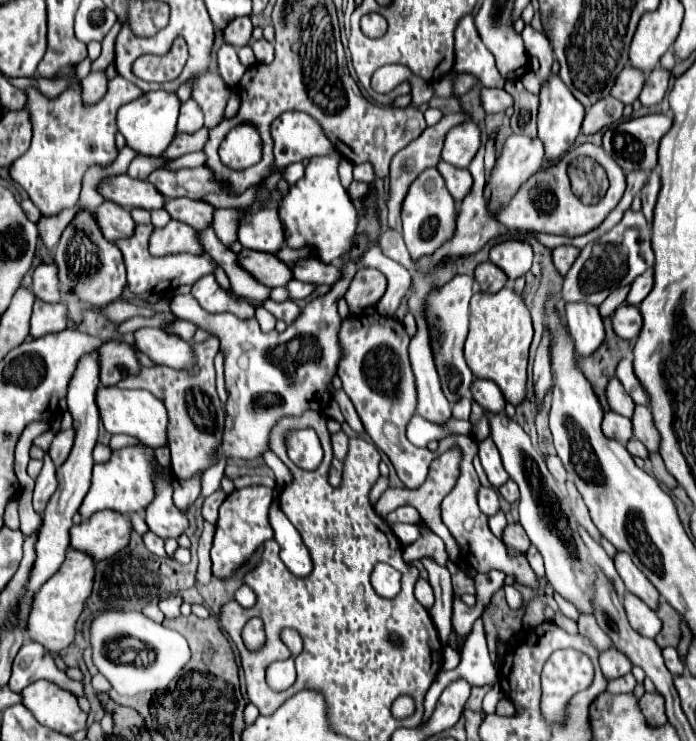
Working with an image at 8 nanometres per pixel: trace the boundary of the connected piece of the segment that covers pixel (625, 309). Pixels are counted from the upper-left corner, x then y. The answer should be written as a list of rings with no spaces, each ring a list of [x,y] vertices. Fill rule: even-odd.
[[[622,304],[614,316],[612,316],[612,324],[614,324],[614,332],[624,338],[624,340],[634,340],[640,334],[640,324],[644,324],[640,320],[640,310],[638,306],[630,306],[630,304]]]

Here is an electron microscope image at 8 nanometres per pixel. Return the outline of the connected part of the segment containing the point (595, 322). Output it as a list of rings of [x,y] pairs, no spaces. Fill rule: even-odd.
[[[566,304],[566,320],[576,344],[576,352],[584,358],[592,356],[600,344],[604,344],[604,324],[596,306],[590,304]]]

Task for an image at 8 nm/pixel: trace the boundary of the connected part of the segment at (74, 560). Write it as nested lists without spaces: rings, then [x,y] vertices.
[[[74,548],[66,554],[66,562],[34,596],[34,608],[28,616],[28,636],[44,644],[50,652],[60,652],[68,648],[76,638],[76,624],[84,610],[84,604],[92,592],[92,580],[96,576],[96,560],[86,552],[76,552]]]

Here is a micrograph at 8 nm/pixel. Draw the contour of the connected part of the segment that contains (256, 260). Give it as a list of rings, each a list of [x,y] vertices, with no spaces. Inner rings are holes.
[[[242,250],[238,254],[242,268],[246,268],[256,280],[266,284],[268,288],[276,286],[286,286],[294,276],[292,270],[286,262],[282,262],[276,254],[268,252],[252,252],[252,250]]]

